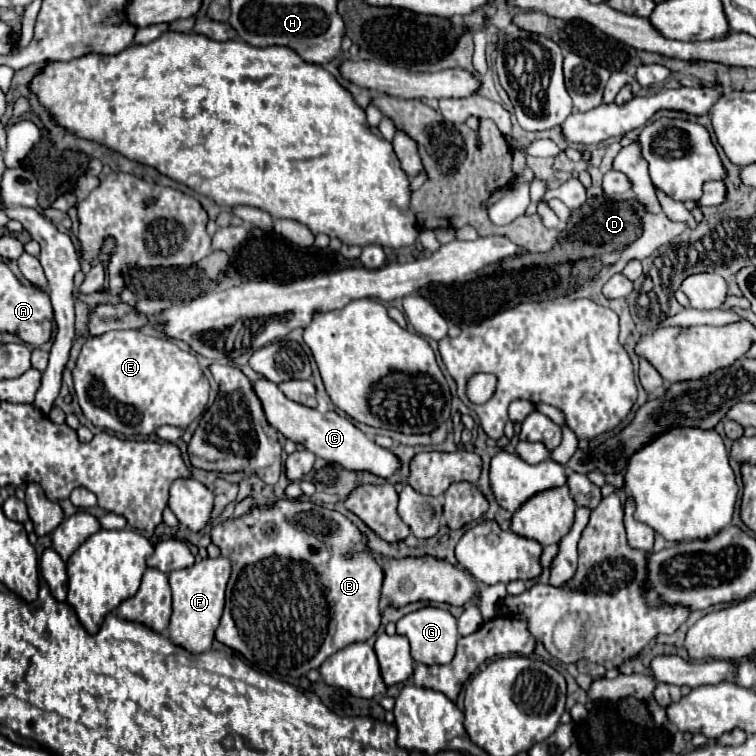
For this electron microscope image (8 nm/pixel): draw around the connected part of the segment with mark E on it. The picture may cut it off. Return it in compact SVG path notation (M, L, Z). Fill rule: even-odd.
M111 330L99 338L87 338L73 368L73 390L83 416L97 428L113 430L125 438L151 436L165 424L187 428L207 408L209 382L203 376L193 354L177 348L173 342L149 336L141 330Z

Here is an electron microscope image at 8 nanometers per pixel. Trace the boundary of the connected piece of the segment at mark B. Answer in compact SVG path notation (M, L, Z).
M279 500L273 506L263 506L263 508L253 508L249 514L235 518L235 520L227 520L221 522L217 526L211 528L211 540L213 544L221 550L221 556L227 556L233 564L233 572L227 584L227 594L225 594L225 612L221 618L221 624L215 632L215 638L241 652L247 662L257 668L259 672L265 672L269 676L291 676L291 678L299 678L305 676L309 670L319 668L323 664L323 660L327 660L331 654L335 654L337 650L353 644L353 642L365 642L371 636L375 636L379 624L381 624L381 612L379 612L379 590L383 584L383 570L377 564L377 560L373 558L373 554L367 550L367 540L365 536L339 512L335 510L327 510L323 506L305 502L305 500Z

